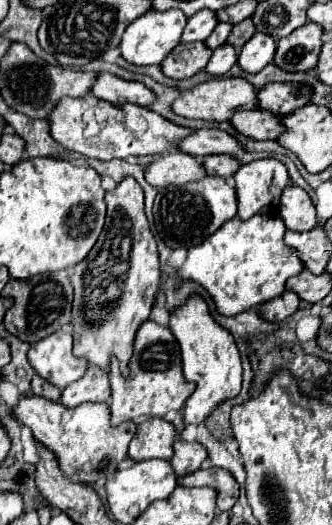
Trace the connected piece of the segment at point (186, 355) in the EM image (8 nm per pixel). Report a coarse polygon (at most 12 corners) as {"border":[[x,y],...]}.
{"border":[[203,296],[169,310],[183,374],[185,424],[241,390],[231,332]]}

